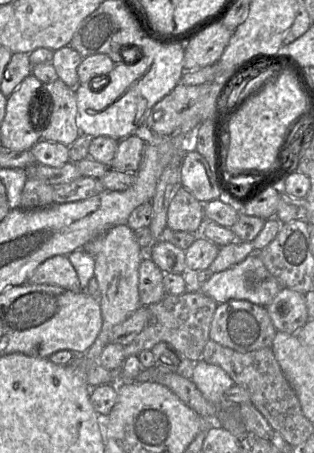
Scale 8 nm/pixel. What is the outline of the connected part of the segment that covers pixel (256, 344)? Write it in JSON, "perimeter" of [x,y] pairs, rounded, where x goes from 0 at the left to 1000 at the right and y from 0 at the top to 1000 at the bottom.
{"perimeter":[[[729,662],[710,671],[694,671],[675,704],[666,746],[748,775],[796,777],[866,766],[879,735],[882,728],[847,678],[787,662]]]}

